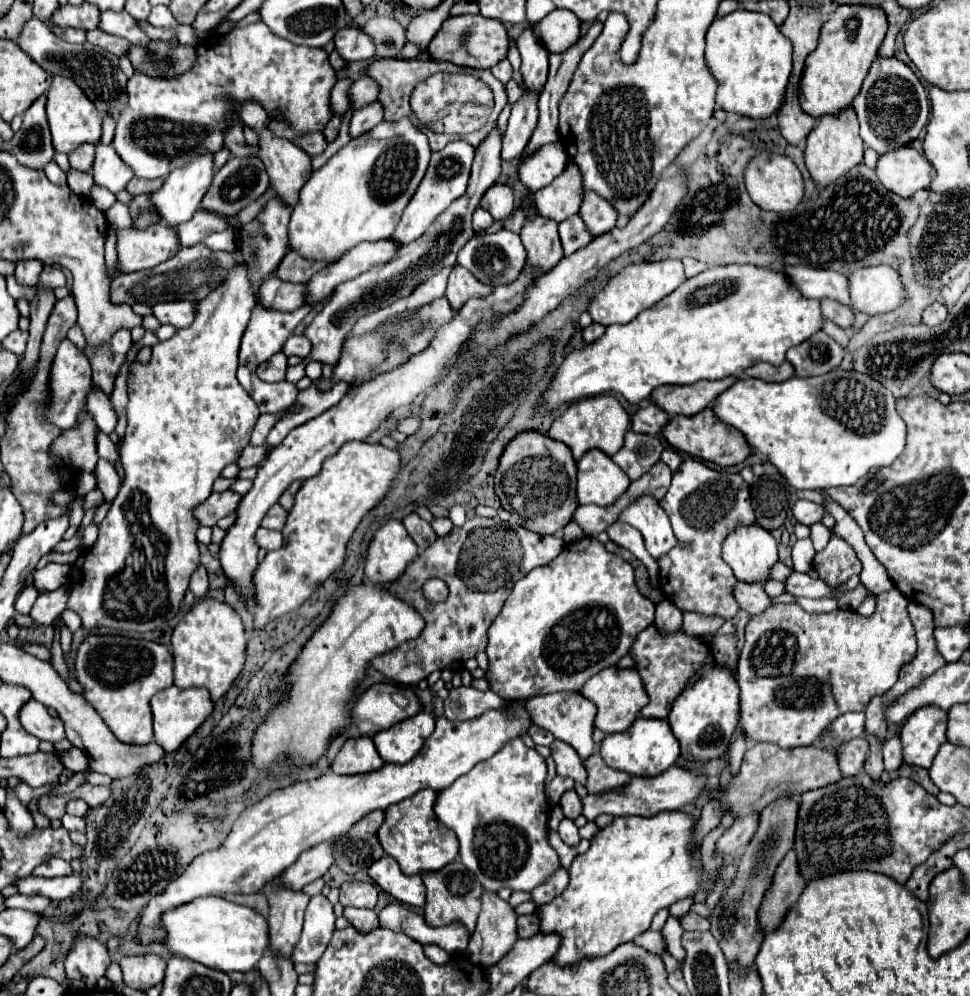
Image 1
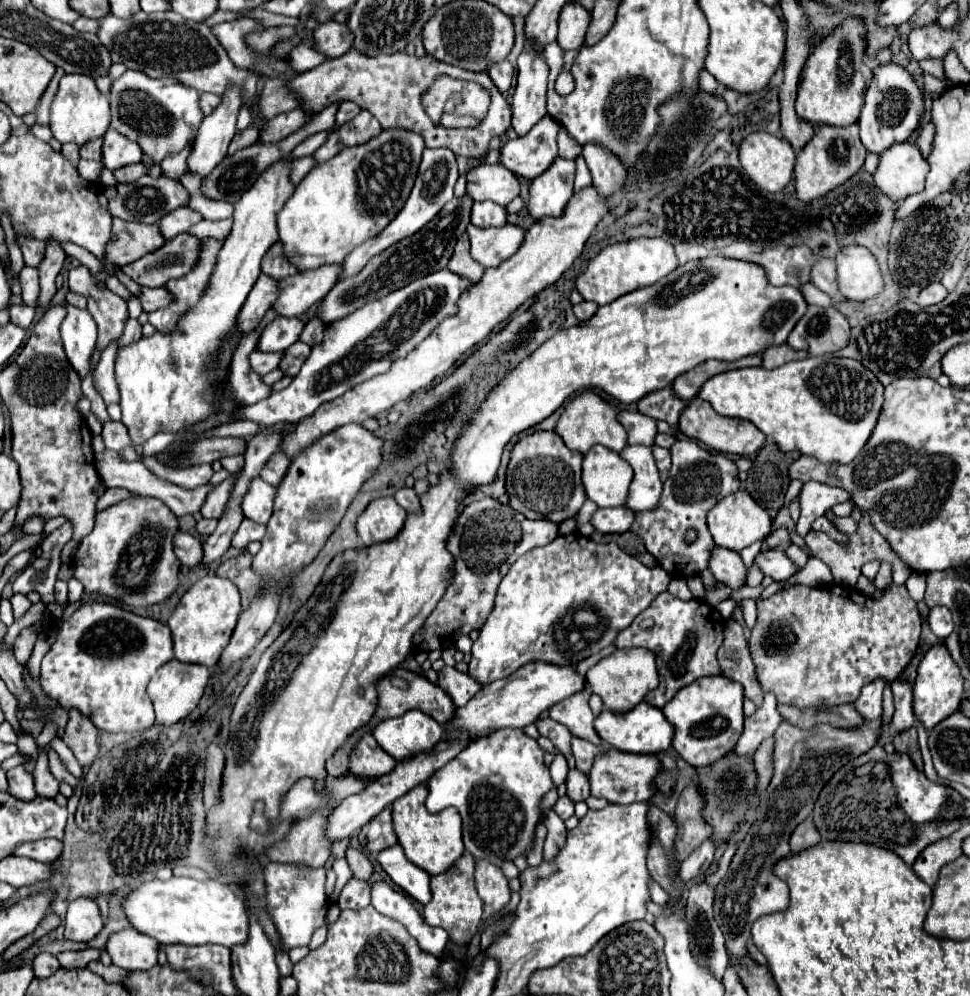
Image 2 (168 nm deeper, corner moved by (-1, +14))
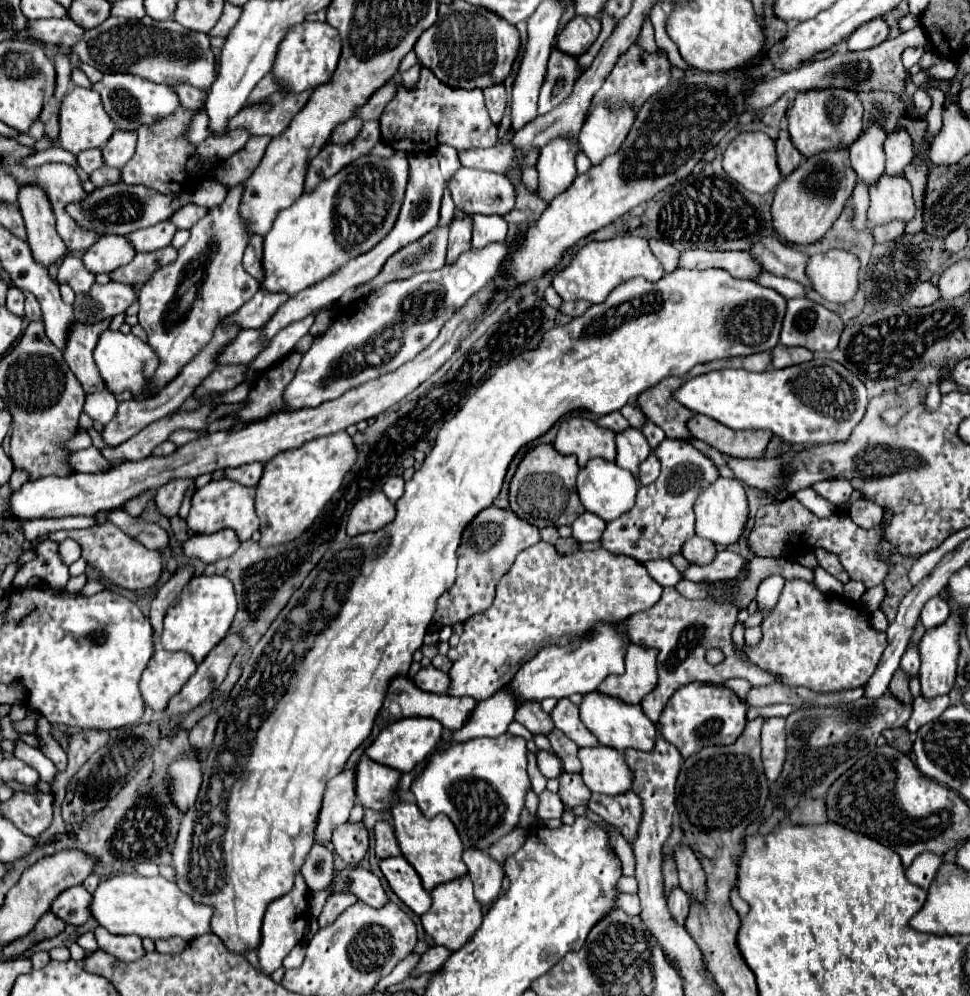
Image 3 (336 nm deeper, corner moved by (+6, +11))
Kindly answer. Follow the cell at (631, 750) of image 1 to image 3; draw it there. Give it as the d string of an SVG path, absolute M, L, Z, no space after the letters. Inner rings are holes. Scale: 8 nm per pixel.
M592 692L584 696L580 704L580 718L586 728L598 738L600 744L616 748L616 750L652 750L656 746L656 724L642 712L640 706L620 704L620 700L610 700L612 696L600 696L600 692Z

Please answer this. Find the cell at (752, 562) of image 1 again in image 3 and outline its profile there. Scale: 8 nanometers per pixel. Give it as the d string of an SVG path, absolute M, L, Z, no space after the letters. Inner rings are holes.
M718 478L706 492L702 492L694 504L696 512L696 536L712 540L714 544L736 544L744 534L744 526L748 522L748 500L742 484L738 480Z

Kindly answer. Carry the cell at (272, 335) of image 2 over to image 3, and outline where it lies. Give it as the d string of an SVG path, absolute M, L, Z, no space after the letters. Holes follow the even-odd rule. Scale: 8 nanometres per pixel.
M256 328L242 330L240 336L236 340L232 340L232 344L228 344L228 348L224 348L224 352L220 354L220 364L252 362L268 344L270 344L270 340L260 330L256 330Z

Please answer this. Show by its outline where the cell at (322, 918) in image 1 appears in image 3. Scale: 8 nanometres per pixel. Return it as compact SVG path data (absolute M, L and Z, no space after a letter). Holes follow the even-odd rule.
M298 872L292 890L268 904L264 924L262 924L262 944L258 948L258 960L266 976L270 976L276 968L280 968L288 952L304 938L304 930L308 922L308 896L310 896L310 888L306 886L302 874Z

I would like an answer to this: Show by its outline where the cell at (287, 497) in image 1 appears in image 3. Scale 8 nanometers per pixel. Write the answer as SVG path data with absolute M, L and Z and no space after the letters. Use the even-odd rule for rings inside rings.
M252 462L252 464L244 464L244 466L236 466L236 468L228 468L224 470L224 476L244 484L244 486L256 486L262 478L264 472L264 464L262 462Z

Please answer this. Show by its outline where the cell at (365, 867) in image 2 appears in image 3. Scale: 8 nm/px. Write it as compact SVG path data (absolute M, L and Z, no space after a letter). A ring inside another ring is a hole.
M342 824L332 834L332 844L336 848L336 854L348 864L358 866L358 862L366 856L368 850L368 830L360 824Z

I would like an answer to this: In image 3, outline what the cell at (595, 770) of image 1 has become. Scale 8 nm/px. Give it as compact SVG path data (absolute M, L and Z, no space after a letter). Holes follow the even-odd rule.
M554 730L552 736L548 736L554 752L562 758L566 772L580 772L580 760L578 760L578 746L566 738L560 730Z

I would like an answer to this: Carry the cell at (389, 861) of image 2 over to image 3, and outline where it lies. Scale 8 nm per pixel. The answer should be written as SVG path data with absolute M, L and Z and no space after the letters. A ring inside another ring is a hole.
M402 856L380 860L380 870L382 870L384 878L388 880L390 888L394 890L394 894L414 914L422 916L424 912L428 912L428 908L432 904L432 898L422 888L422 882L420 882L420 876L416 874L416 870Z

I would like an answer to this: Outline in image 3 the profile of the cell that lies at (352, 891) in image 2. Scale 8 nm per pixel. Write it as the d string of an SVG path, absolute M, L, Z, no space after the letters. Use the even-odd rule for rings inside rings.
M334 892L328 898L328 902L326 902L326 906L324 906L324 910L322 910L320 918L318 918L318 926L332 924L336 920L336 916L340 916L340 912L344 912L348 906L356 904L356 900L358 898L352 892Z

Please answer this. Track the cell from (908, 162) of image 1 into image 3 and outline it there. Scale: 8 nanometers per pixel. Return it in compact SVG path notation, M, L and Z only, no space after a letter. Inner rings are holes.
M882 174L876 184L870 188L870 208L868 208L868 222L888 224L890 220L906 220L910 222L914 216L914 200L912 200L912 186L906 176L888 176Z

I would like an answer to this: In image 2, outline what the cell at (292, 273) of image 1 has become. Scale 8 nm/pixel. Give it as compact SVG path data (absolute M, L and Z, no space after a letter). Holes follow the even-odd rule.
M277 241L275 245L271 245L271 249L265 253L263 261L261 261L261 273L273 277L273 279L285 279L289 275L295 275L295 267L291 267L287 263L287 259L283 257L283 249L281 243Z

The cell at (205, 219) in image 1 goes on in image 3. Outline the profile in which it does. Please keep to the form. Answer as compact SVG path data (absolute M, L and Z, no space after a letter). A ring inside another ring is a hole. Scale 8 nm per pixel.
M164 220L156 226L148 226L148 228L142 228L140 232L132 232L132 236L126 236L126 238L130 240L130 244L134 246L137 253L152 252L152 250L170 246L174 232L176 232L176 226L170 220Z

